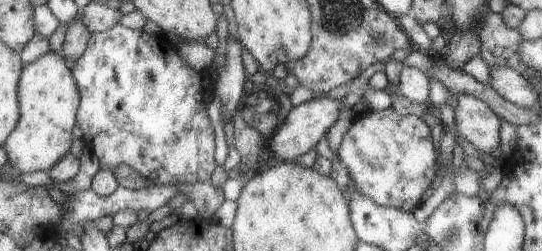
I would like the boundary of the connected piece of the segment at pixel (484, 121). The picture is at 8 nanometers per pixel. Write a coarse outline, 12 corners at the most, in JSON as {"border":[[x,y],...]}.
{"border":[[459,94],[458,134],[478,154],[500,146],[501,119],[484,101]]}

